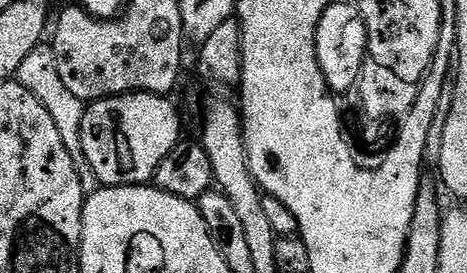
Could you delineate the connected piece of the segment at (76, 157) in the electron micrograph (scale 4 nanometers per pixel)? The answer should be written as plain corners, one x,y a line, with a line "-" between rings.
43,41
32,53
22,62
16,81
48,109
48,114
52,116
52,122
56,124
56,129
60,129
60,137
64,137
64,145
68,145
68,153
72,153
72,161
78,170
78,176
82,182
83,192
89,193
98,190
100,184
92,165
88,165
88,157
84,157
84,145
82,144
82,126
84,125
84,113
87,104
82,102
80,97
75,97
60,77
59,69
56,65
56,53
49,42

